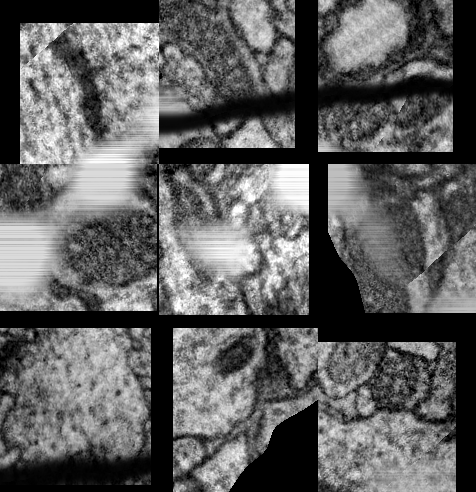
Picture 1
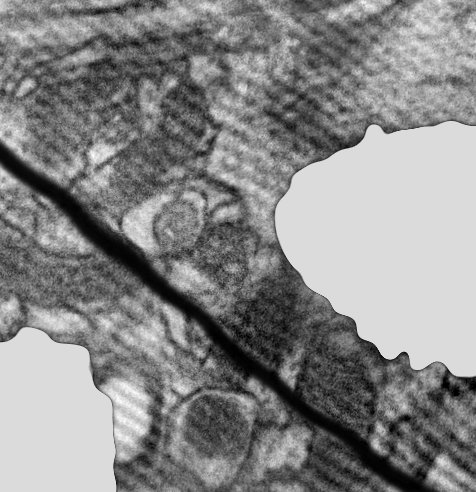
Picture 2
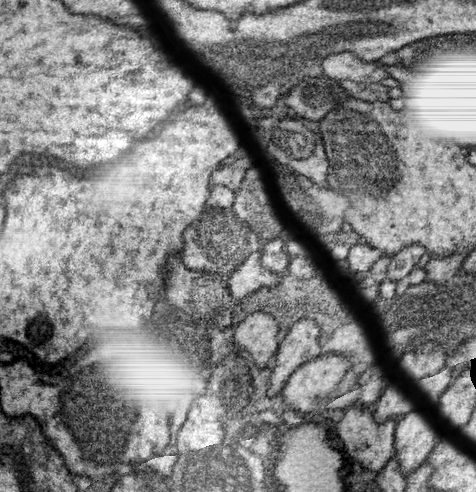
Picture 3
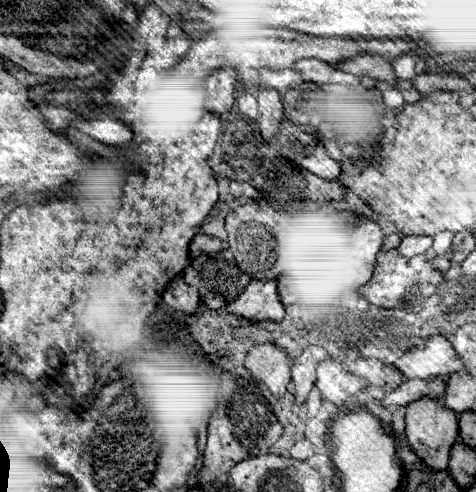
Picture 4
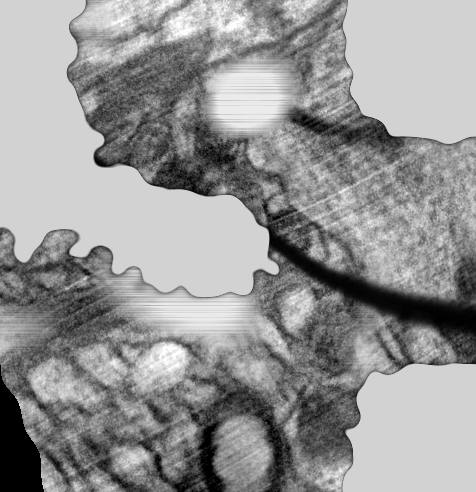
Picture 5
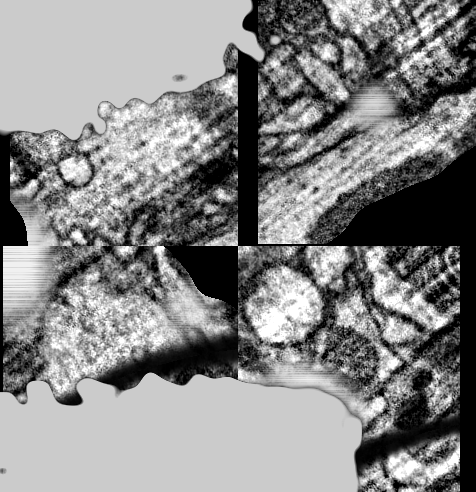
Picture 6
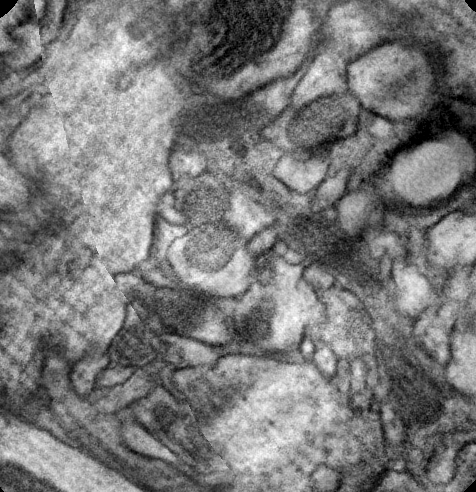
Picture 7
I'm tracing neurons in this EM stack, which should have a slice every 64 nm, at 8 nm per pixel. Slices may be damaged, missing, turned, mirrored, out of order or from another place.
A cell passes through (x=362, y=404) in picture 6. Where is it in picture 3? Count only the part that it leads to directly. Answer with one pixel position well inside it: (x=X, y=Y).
(x=255, y=332)

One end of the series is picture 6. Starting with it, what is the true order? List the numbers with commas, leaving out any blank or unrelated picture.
6, 7, 4, 2, 1, 5, 3

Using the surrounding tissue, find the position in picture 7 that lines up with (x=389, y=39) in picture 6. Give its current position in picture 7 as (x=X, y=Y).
(x=47, y=358)

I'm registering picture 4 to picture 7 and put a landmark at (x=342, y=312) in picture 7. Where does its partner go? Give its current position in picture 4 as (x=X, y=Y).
(x=396, y=288)

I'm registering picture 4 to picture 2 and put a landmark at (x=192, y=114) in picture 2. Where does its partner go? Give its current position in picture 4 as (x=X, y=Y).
(x=230, y=142)

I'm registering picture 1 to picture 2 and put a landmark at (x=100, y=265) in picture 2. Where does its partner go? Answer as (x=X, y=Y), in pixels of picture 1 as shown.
(x=218, y=84)

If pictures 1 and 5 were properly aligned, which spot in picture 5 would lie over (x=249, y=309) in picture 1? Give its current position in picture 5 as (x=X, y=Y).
(x=256, y=49)

